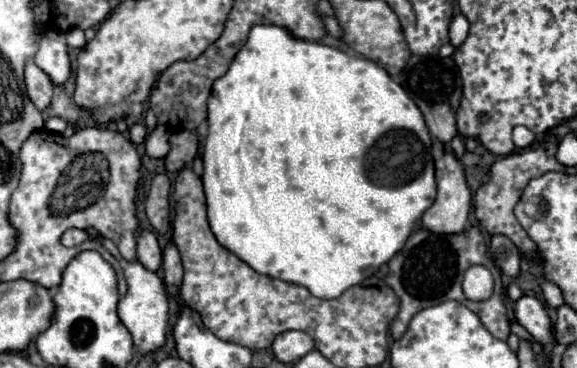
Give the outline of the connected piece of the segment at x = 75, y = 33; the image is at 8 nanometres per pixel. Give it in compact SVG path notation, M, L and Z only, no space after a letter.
M71 28L71 30L67 30L67 44L69 44L71 48L83 48L83 46L85 46L83 30L81 30L81 28Z

